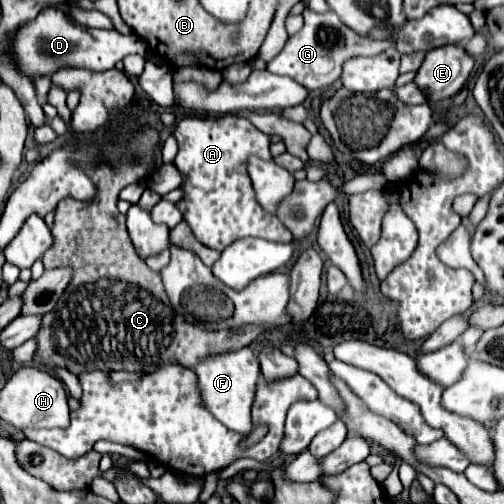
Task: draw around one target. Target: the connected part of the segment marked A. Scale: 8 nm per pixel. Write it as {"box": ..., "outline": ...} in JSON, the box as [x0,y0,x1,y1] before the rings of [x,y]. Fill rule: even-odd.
{"box":[174,114,292,252],"outline":[[[226,114],[222,118],[184,118],[176,126],[174,138],[178,142],[174,164],[186,176],[182,186],[186,198],[178,202],[178,208],[202,244],[222,252],[234,240],[246,236],[274,242],[292,240],[292,234],[282,226],[282,222],[274,214],[262,210],[246,172],[246,160],[250,154],[270,158],[270,136],[262,134],[248,118]]]}

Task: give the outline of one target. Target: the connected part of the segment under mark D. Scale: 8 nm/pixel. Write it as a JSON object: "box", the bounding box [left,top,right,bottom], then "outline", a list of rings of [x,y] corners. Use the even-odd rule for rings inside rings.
{"box":[12,8,149,78],"outline":[[[44,8],[32,22],[24,24],[14,34],[12,40],[12,54],[18,60],[18,66],[22,72],[26,72],[30,78],[36,76],[50,76],[58,68],[64,66],[80,66],[88,70],[110,70],[118,62],[124,60],[124,56],[139,54],[146,57],[149,53],[147,44],[135,33],[120,34],[116,30],[96,30],[96,28],[86,28],[72,18],[68,18],[60,8]]]}

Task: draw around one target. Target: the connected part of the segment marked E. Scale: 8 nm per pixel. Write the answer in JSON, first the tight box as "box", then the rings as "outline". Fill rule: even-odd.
{"box":[414,44,474,100],"outline":[[[462,44],[440,46],[430,50],[414,78],[422,92],[432,100],[442,100],[458,94],[474,68],[474,58]]]}

